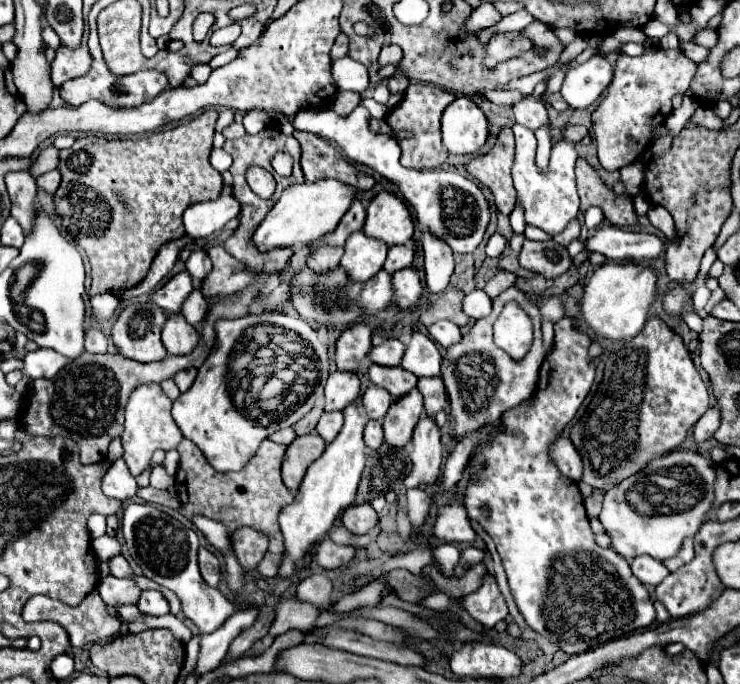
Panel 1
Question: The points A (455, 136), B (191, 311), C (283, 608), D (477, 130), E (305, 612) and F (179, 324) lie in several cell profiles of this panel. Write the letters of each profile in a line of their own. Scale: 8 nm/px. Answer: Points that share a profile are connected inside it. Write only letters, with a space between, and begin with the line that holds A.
A D
B
C E
F

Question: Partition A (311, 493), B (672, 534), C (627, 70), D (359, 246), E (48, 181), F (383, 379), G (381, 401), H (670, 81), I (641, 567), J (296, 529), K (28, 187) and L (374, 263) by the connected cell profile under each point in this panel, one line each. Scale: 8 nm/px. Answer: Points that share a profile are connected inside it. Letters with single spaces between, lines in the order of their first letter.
A J
B
C H
D L
E
F
G
I
K

